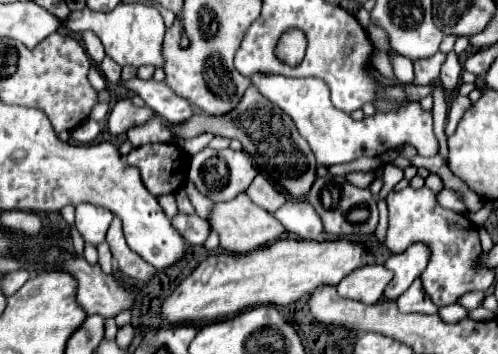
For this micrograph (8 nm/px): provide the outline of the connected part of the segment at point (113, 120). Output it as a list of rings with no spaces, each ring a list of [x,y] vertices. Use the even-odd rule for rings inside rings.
[[[124,98],[124,100],[118,100],[118,102],[114,104],[114,108],[110,110],[108,130],[110,130],[110,134],[118,136],[118,134],[128,132],[128,130],[134,128],[134,126],[146,124],[146,122],[148,122],[150,118],[154,118],[154,116],[156,116],[156,112],[154,112],[152,108],[148,108],[148,106],[138,108],[138,106],[134,106],[128,98]]]

